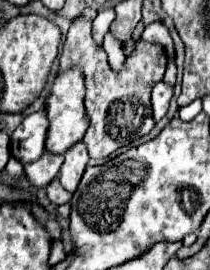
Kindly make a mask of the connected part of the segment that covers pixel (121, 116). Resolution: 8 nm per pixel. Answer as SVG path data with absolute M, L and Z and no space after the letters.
M79 16L71 22L61 50L61 70L79 66L81 72L85 74L85 86L87 86L85 108L91 126L85 132L83 142L91 158L107 158L117 148L127 146L129 142L153 130L155 120L151 118L151 88L155 86L155 82L163 80L165 64L167 64L167 54L163 46L137 40L133 52L125 58L123 70L113 72L107 62L105 50L101 46L95 46L91 34L91 20Z

